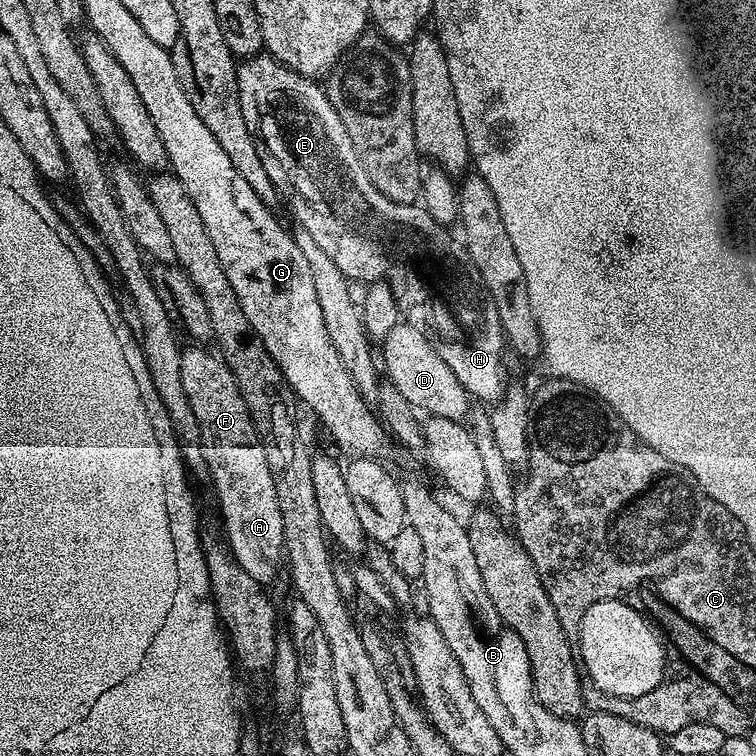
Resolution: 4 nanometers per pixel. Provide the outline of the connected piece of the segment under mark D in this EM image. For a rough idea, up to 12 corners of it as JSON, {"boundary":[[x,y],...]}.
{"boundary":[[397,322],[387,379],[417,411],[463,421],[470,396],[431,339]]}

